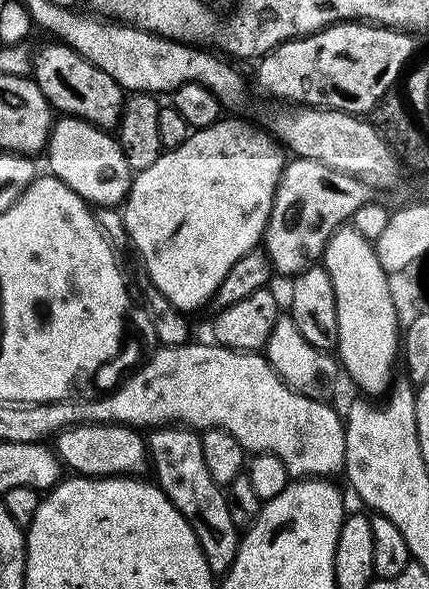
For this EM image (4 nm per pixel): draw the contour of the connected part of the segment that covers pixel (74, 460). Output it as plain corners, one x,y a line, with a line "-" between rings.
74,425
58,434
53,448
68,470
85,477
143,475
149,469
144,434
129,425

